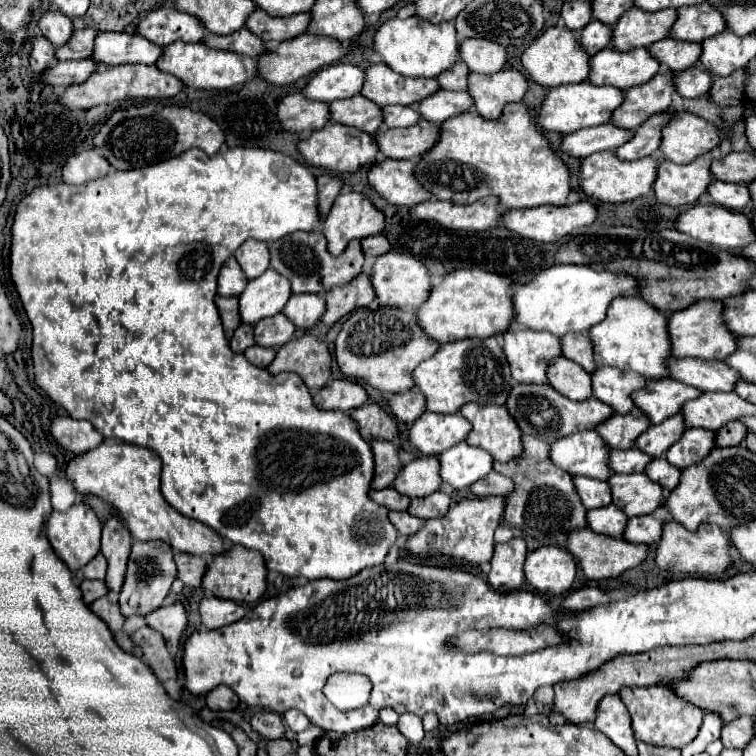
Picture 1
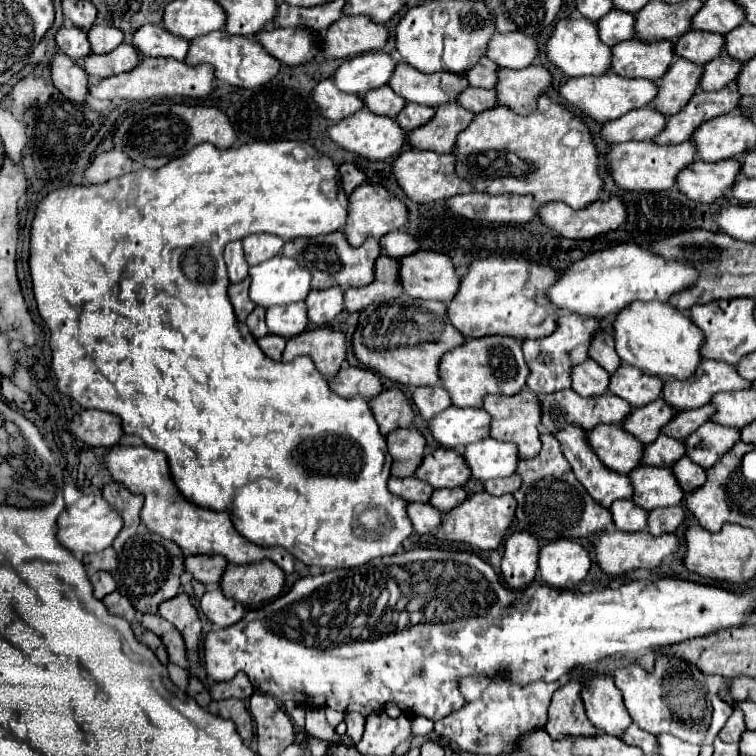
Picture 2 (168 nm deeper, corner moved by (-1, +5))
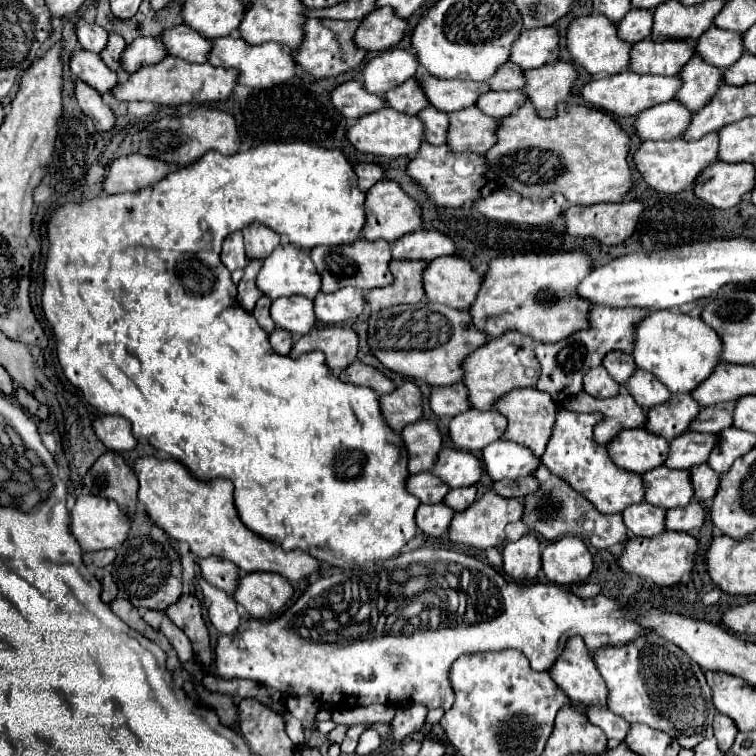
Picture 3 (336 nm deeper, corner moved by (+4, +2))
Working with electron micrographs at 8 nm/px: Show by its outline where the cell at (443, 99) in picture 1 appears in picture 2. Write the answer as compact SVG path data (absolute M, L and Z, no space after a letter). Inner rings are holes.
M466 88L462 92L462 96L458 98L458 102L472 110L474 114L480 114L482 110L490 110L494 106L498 106L496 100L496 90L486 90L486 88Z

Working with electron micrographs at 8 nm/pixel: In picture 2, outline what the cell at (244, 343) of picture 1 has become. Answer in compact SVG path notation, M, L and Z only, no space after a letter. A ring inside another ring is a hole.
M256 306L256 310L252 310L252 314L248 316L246 324L250 328L250 332L256 336L256 338L262 338L262 336L268 336L268 326L264 322L264 316L266 316L266 308L262 306Z

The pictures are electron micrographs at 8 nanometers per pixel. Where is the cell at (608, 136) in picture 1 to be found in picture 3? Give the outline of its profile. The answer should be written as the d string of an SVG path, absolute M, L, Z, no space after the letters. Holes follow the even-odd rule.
M673 99L673 101L661 103L661 105L655 105L651 109L637 113L633 129L641 141L675 139L681 135L681 129L689 125L691 115L693 115L691 111L687 111L681 103Z

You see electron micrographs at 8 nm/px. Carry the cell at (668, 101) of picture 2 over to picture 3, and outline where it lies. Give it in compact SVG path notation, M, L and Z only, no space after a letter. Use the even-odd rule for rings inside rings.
M697 55L691 57L679 73L683 85L675 99L689 111L701 109L701 105L705 105L705 101L709 101L709 97L713 97L713 93L721 87L721 75L723 73L717 67L703 63Z

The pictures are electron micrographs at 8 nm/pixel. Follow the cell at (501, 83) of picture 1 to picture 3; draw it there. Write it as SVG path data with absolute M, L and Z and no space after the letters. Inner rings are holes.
M557 61L555 65L547 63L543 67L525 71L523 75L527 79L523 93L533 103L539 117L553 117L555 105L567 101L571 85L577 77L573 65L561 61Z

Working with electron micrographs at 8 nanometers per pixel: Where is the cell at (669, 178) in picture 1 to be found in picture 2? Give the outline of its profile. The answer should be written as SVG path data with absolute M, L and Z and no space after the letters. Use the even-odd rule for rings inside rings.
M736 158L720 160L714 164L696 160L678 174L678 188L690 200L716 202L740 176L740 162Z

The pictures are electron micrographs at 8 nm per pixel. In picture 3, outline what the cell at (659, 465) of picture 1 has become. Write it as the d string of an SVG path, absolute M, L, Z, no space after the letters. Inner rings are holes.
M693 465L689 469L691 473L691 483L693 483L693 491L695 491L695 497L699 501L711 501L713 499L713 493L717 491L717 481L719 481L719 475L713 473L713 469L709 469L709 465Z

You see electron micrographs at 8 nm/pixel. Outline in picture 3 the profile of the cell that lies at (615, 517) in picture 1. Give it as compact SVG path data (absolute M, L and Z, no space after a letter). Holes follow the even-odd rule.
M645 501L629 505L621 515L623 515L623 523L631 535L653 537L653 535L659 535L665 531L663 529L665 511L661 507L645 503Z

